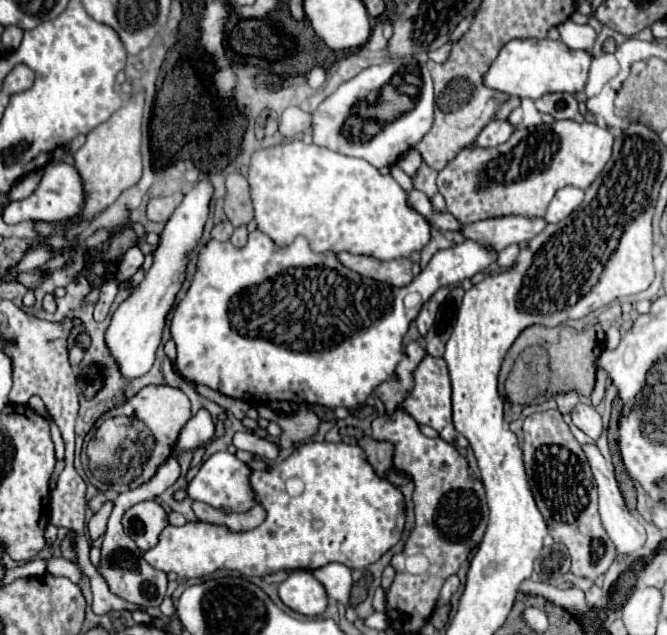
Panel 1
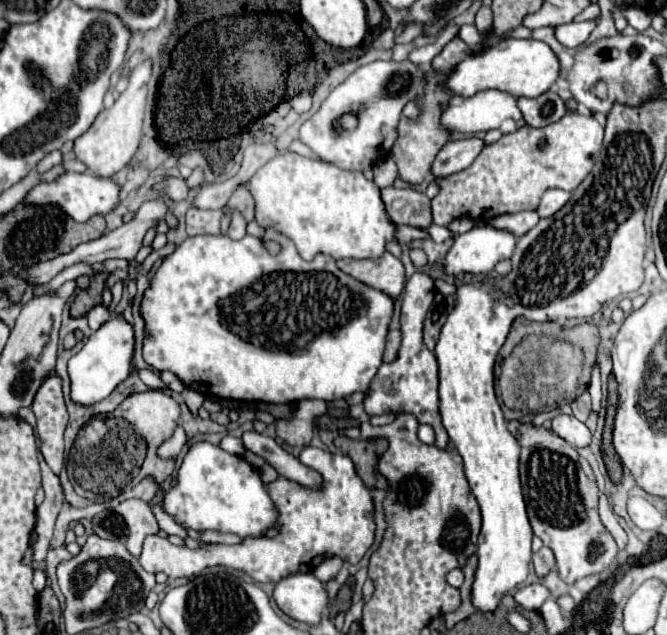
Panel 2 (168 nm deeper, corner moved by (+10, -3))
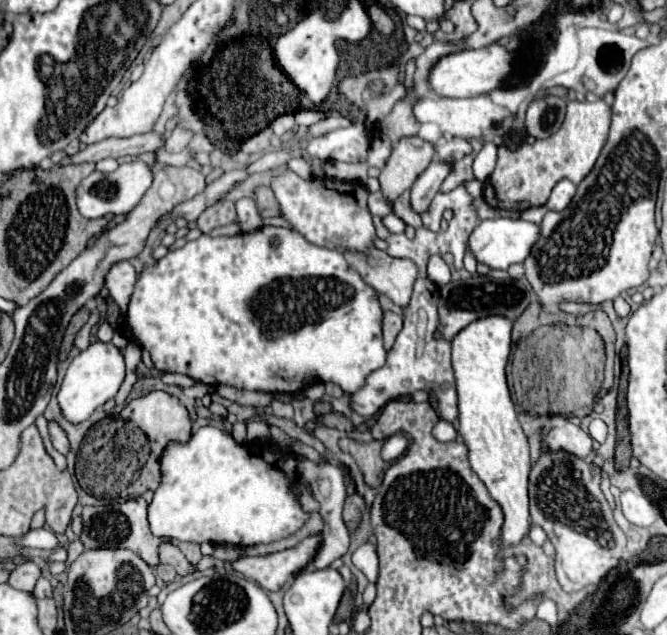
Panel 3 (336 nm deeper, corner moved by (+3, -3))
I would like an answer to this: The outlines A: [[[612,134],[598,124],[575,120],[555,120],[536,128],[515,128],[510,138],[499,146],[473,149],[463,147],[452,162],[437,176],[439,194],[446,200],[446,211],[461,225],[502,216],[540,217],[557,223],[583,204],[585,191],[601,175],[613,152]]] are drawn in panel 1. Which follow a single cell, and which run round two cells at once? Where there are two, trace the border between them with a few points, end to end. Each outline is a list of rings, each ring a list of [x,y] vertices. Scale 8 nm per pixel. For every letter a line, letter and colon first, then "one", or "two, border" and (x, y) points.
A: two, border (584, 191), (573, 185), (565, 185), (560, 188), (547, 205), (545, 217)

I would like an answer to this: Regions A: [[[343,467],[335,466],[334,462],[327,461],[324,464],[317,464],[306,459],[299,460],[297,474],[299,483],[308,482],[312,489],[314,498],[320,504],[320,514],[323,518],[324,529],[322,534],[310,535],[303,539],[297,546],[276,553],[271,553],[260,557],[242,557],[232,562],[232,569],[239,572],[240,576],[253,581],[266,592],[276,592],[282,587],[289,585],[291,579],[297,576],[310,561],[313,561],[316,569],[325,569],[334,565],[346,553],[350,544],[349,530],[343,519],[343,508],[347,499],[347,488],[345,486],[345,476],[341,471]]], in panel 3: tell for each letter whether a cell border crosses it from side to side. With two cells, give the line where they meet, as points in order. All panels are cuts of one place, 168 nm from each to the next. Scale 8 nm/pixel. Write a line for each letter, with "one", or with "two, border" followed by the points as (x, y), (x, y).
A: two, border (322, 534), (320, 544), (312, 560)

